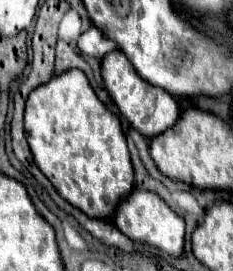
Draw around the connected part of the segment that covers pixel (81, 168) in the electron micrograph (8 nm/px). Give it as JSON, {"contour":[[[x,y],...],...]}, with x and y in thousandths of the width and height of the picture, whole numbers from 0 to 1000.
{"contour":[[[296,255],[270,277],[227,284],[202,314],[167,314],[150,343],[116,365],[107,395],[107,461],[116,461],[116,520],[133,535],[133,565],[150,601],[185,631],[185,646],[236,683],[236,697],[322,764],[339,764],[382,801],[468,801],[502,764],[511,734],[562,712],[571,697],[571,616],[536,528],[536,498],[519,483],[511,439],[459,410],[459,395],[399,343],[373,284],[339,255]]]}

